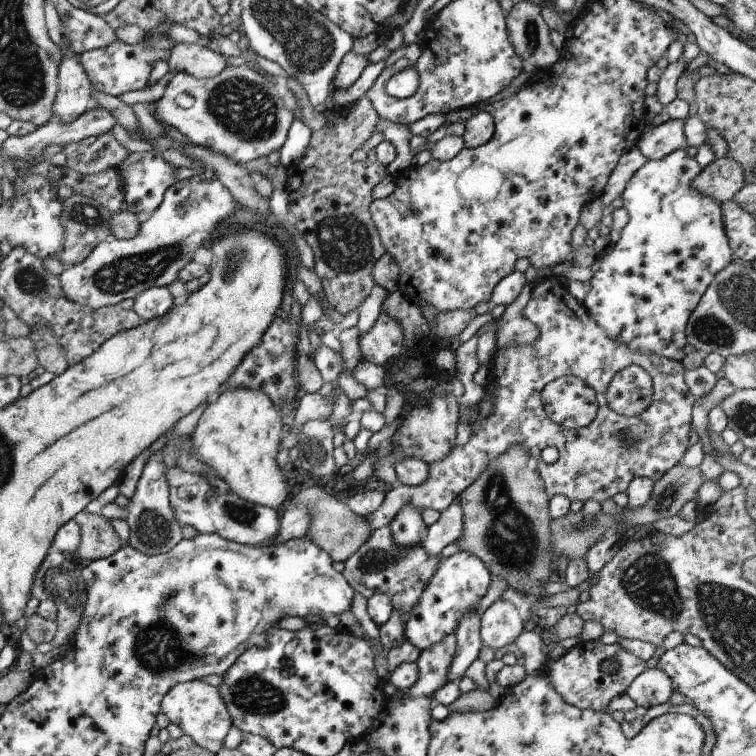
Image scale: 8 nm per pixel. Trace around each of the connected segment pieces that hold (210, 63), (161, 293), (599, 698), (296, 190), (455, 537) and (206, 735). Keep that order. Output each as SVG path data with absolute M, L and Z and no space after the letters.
M173 43L168 66L173 76L183 72L205 79L219 75L227 66L227 58L213 52L206 44Z
M166 285L152 287L134 299L133 309L140 318L149 321L165 315L174 306L173 299Z
M601 640L569 644L568 652L558 660L548 659L540 670L554 690L569 704L580 710L607 711L612 698L622 696L632 681L647 669L646 663L618 643L606 645Z
M289 77L280 79L285 91L292 90L297 106L302 111L301 119L306 126L310 127L311 137L302 155L302 158L290 164L287 168L289 172L289 212L293 218L293 223L297 232L304 237L310 245L315 258L314 272L320 277L323 284L323 291L327 300L342 300L344 304L342 310L337 308L337 312L344 312L350 308L356 309L364 302L371 293L375 280L371 275L376 261L387 252L379 237L378 229L372 220L369 206L372 204L372 190L387 175L386 167L378 161L366 163L355 161L352 156L355 150L362 147L362 144L372 136L379 121L379 114L374 110L372 103L364 95L354 108L345 111L338 110L329 118L324 112L313 109L309 96L303 87L300 79Z
M461 494L450 499L449 505L441 512L438 521L429 526L426 541L421 543L429 555L440 555L448 544L457 542L463 534Z
M202 679L186 681L168 691L162 700L161 712L166 714L170 723L178 724L184 735L195 739L201 747L207 748L216 755L222 748L222 743L234 720L227 709L223 692L222 687L209 685Z

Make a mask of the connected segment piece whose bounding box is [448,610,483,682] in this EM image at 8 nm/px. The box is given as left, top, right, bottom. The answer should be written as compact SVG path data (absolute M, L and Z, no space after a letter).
M476 610L466 613L457 624L455 635L457 638L456 652L450 665L448 682L464 677L464 672L482 650L483 642L480 636L481 616Z

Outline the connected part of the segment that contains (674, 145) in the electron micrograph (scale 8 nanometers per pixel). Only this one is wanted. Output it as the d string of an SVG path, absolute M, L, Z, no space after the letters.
M666 118L653 127L648 127L639 138L636 146L648 161L657 161L671 152L687 147L682 119Z

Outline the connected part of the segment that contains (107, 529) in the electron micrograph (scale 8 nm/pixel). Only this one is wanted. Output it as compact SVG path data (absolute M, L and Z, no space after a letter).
M90 513L81 526L81 543L74 558L80 563L87 563L109 557L122 546L124 542L112 522L103 515Z

